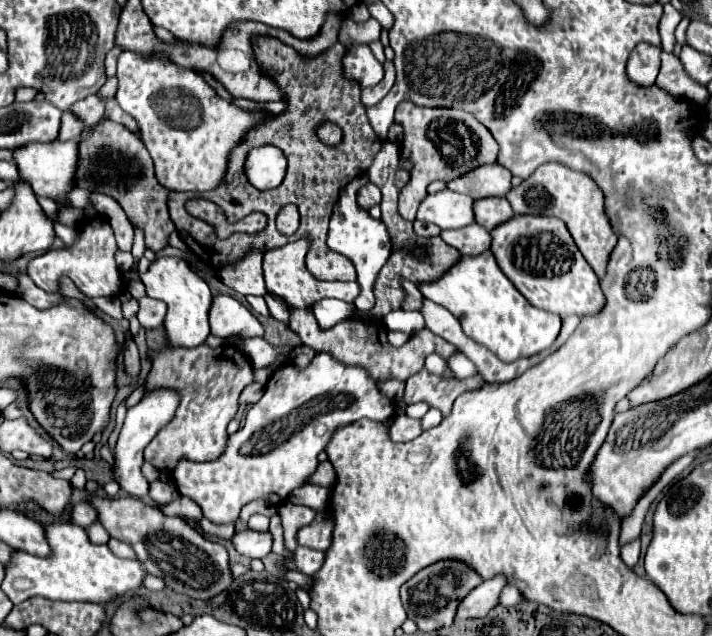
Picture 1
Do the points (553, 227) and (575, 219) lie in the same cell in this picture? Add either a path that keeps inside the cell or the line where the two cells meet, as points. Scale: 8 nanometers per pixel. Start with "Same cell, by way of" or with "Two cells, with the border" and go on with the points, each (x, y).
Two cells, with the border (514, 214), (550, 216), (563, 220), (575, 244), (579, 247), (581, 254), (583, 254), (585, 260), (587, 260), (594, 271)

